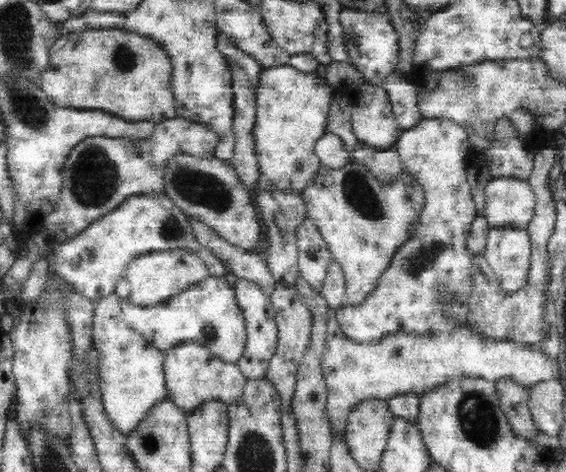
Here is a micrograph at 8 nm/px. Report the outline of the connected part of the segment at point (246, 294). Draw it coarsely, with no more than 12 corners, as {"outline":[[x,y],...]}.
{"outline":[[240,280],[245,342],[234,362],[265,379],[277,347],[271,287]]}

